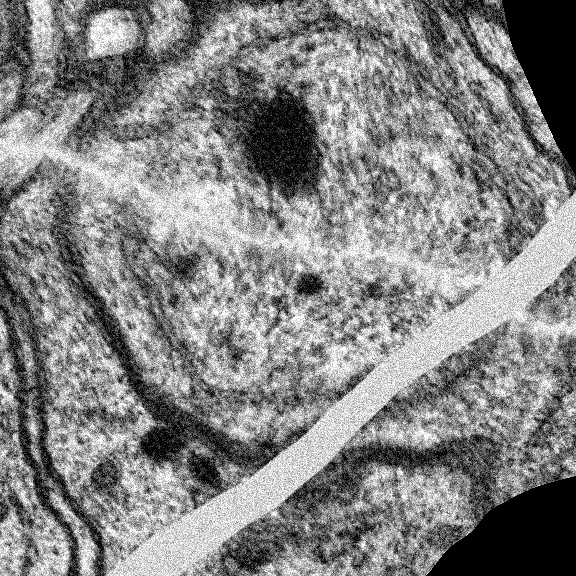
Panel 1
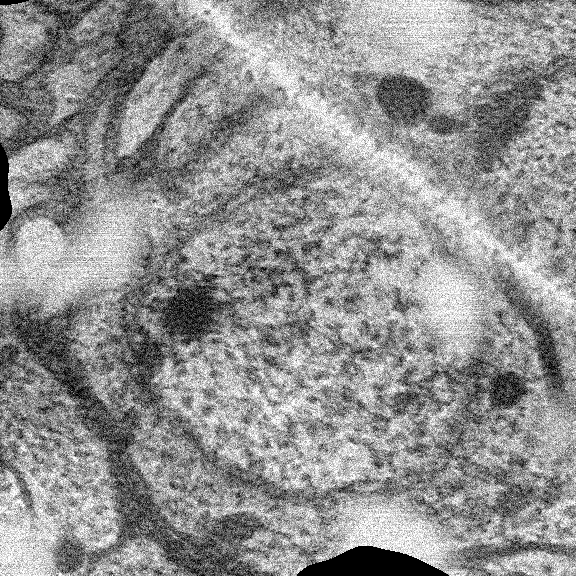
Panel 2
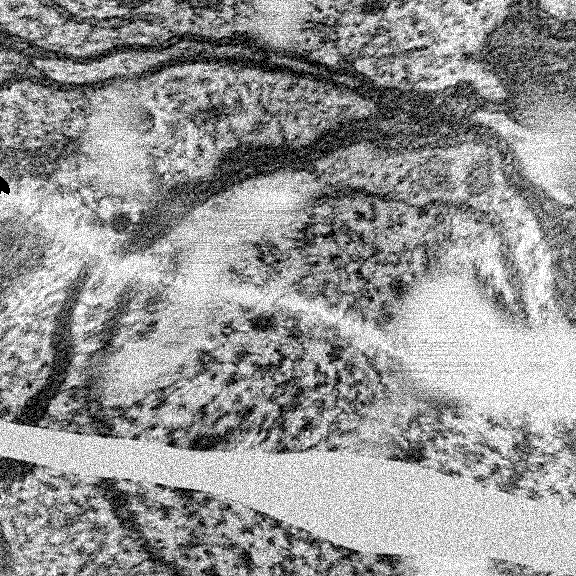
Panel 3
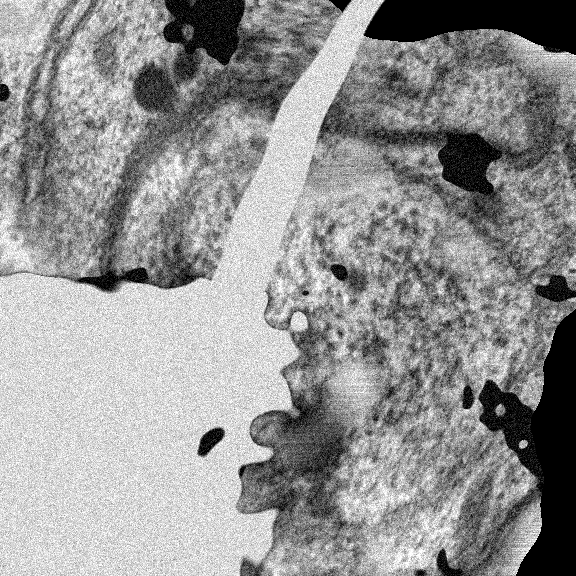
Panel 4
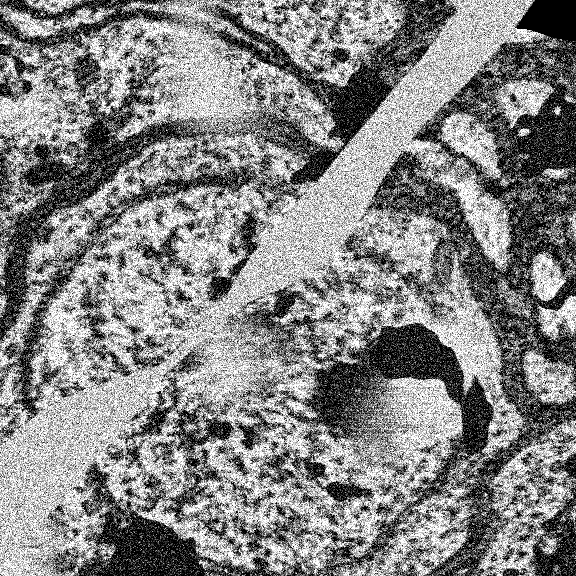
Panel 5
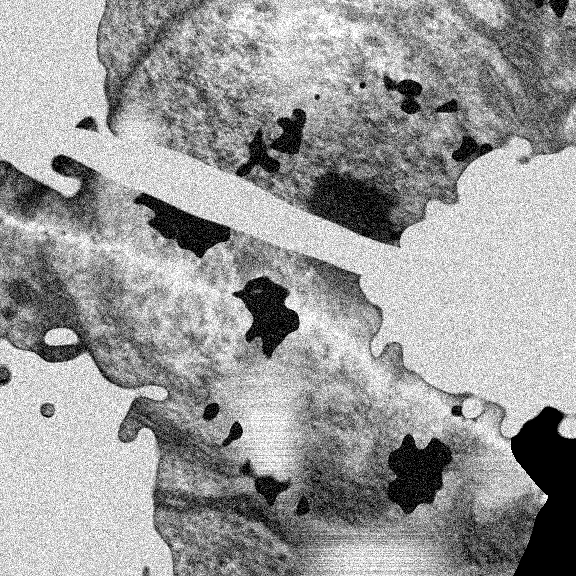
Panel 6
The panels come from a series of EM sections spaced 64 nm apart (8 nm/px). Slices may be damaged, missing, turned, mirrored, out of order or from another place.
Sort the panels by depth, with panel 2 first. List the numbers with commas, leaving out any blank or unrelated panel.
2, 4, 1, 5, 6, 3

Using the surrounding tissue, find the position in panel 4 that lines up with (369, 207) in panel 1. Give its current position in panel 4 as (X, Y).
(405, 379)

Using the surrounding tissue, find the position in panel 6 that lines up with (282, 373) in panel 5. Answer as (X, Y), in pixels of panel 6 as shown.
(290, 184)

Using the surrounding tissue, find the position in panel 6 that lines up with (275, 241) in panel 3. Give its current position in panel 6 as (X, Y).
(180, 355)

